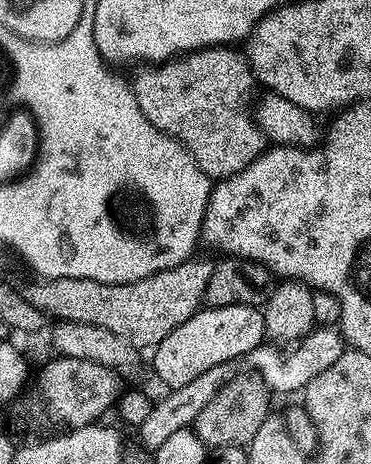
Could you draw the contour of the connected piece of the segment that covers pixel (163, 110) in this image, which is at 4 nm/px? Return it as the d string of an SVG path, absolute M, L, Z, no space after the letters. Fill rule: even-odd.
M215 45L184 53L172 61L139 68L132 80L134 98L144 111L144 119L180 142L211 179L244 171L264 152L264 138L252 112L256 78L249 61L236 50Z

